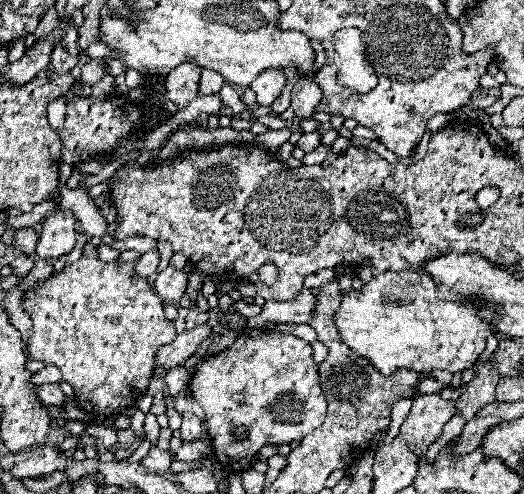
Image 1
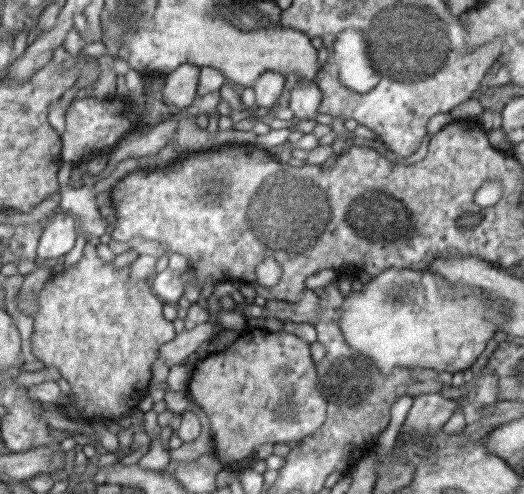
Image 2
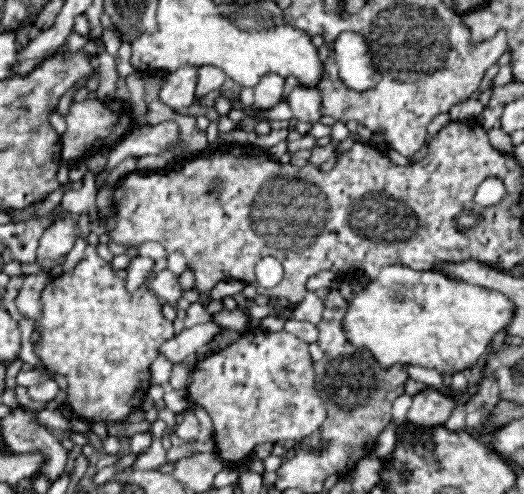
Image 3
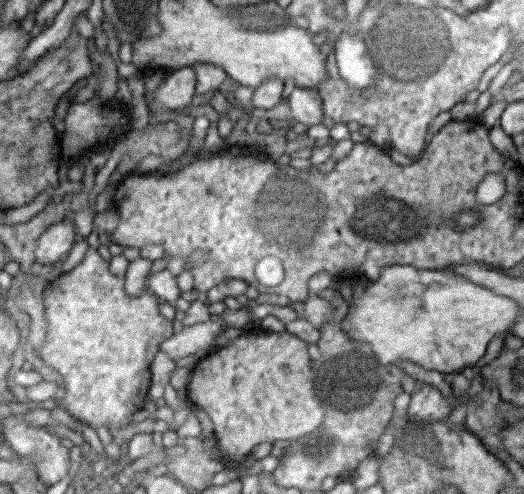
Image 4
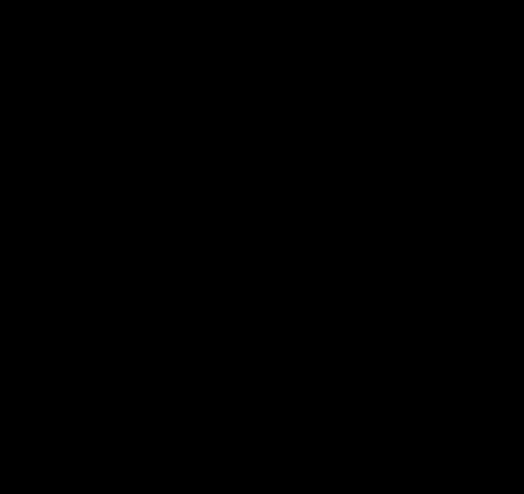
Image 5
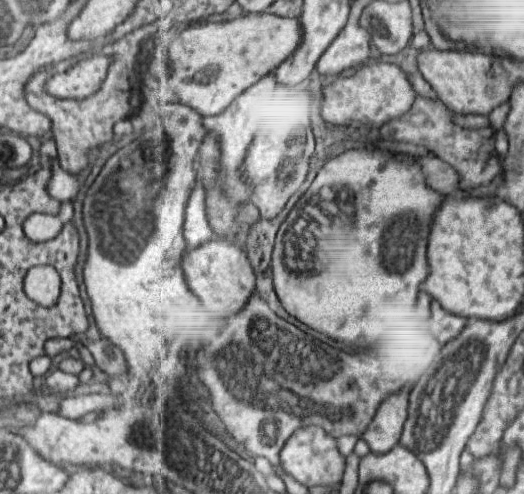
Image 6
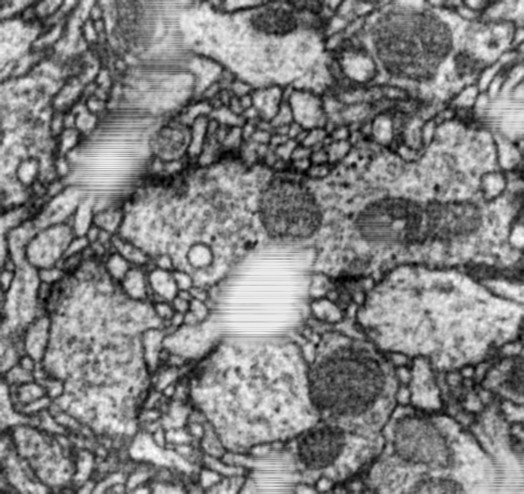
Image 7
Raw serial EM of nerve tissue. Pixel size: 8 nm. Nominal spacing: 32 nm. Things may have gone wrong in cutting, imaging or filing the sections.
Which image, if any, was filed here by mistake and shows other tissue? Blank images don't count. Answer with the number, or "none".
6

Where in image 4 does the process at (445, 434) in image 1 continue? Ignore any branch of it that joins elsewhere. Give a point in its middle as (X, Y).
(457, 418)

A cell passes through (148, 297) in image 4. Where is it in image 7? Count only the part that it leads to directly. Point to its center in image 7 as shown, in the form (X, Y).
(96, 344)

